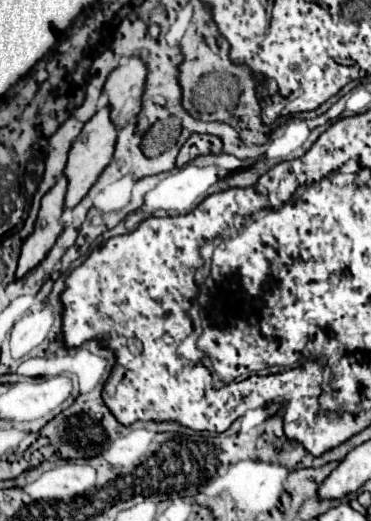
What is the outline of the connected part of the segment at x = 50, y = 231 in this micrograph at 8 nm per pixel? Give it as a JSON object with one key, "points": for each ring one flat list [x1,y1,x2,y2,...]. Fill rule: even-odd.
{"points":[[60,176,56,186,42,198,42,208,40,208,34,232,28,236,28,240,22,246,16,278,22,278,32,268,36,268,46,258,46,252,50,252,50,248,56,244,58,236,62,234,66,186,68,186,66,176]]}

